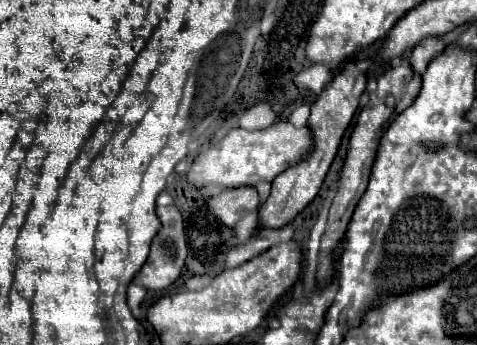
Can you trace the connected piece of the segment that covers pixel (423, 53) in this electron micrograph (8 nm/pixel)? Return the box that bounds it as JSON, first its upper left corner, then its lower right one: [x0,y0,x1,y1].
[410,39,446,75]

